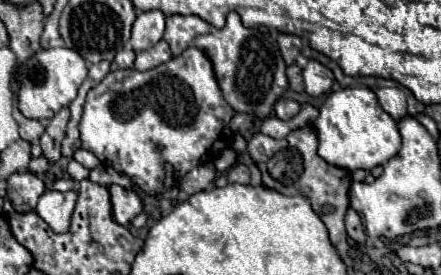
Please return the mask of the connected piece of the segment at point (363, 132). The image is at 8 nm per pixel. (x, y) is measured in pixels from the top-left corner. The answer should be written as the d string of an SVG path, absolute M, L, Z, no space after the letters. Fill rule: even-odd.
M347 87L331 93L321 105L313 127L319 137L319 157L347 171L369 171L377 165L385 165L401 145L395 119L381 109L377 95L367 87Z

